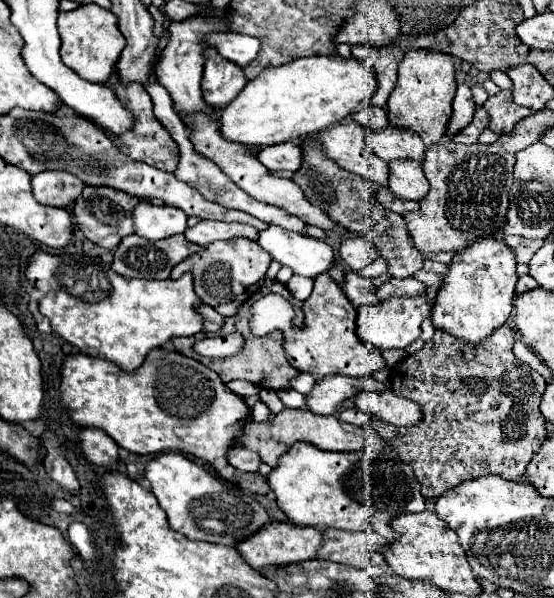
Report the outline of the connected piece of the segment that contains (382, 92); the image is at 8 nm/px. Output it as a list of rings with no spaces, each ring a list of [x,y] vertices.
[[[401,33],[401,39],[397,45],[383,47],[381,51],[377,51],[371,45],[355,45],[353,47],[353,57],[357,57],[357,61],[361,61],[363,65],[371,67],[377,77],[377,89],[369,99],[371,105],[385,107],[391,91],[397,85],[397,69],[403,61],[403,55],[407,51],[419,49],[419,47],[425,47],[423,37],[405,35],[405,33]]]

